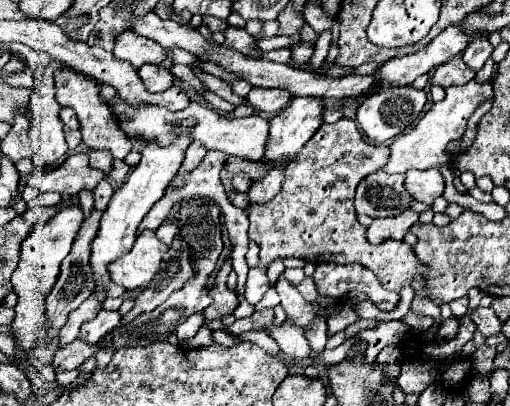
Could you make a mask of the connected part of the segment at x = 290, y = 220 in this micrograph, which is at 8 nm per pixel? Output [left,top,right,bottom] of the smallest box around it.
[245,119,423,305]

